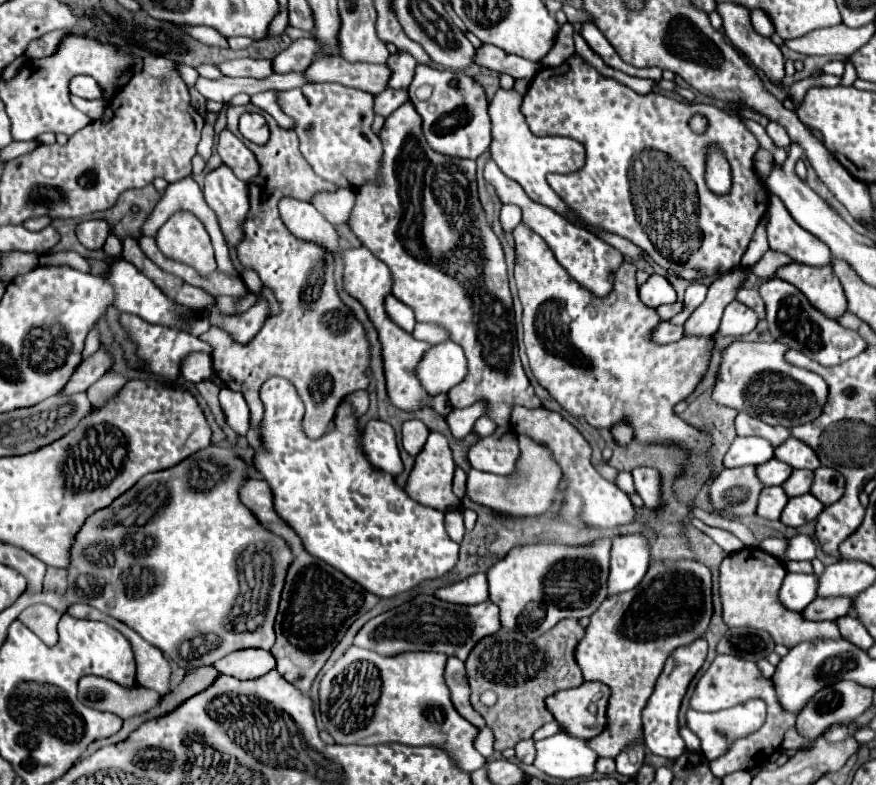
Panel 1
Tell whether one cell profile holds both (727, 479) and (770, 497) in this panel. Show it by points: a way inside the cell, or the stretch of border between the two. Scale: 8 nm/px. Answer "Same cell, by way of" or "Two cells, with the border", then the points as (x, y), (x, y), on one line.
Two cells, with the border (755, 516), (755, 511), (758, 503), (758, 496), (765, 487)

